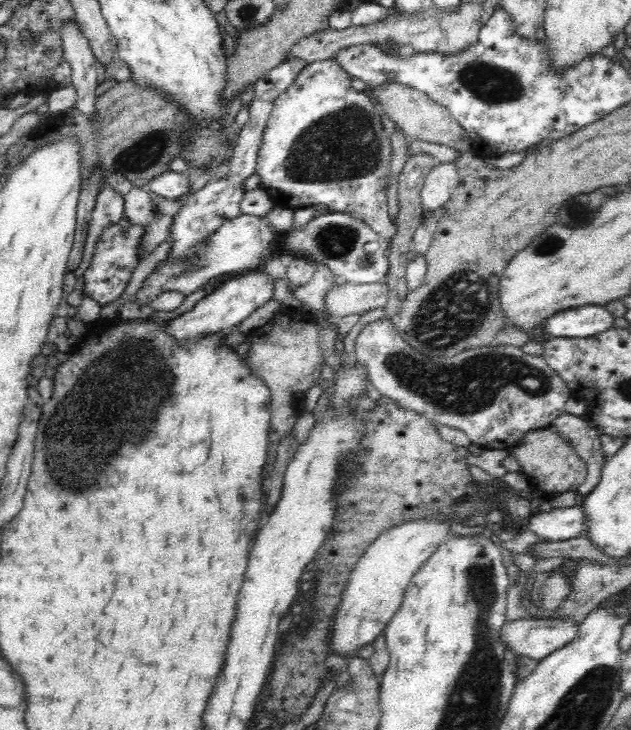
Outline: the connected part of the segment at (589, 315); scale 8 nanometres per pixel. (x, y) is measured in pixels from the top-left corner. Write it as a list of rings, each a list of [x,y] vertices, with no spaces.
[[[586,304],[556,312],[542,320],[540,327],[554,337],[584,338],[613,326],[613,317],[603,305]]]

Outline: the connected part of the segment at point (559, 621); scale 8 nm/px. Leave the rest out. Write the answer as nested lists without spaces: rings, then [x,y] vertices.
[[[569,618],[519,619],[506,621],[502,641],[515,654],[542,660],[578,636],[579,624]]]

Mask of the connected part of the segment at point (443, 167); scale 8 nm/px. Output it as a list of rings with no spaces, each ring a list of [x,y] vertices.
[[[443,163],[432,168],[426,175],[420,192],[420,204],[425,214],[444,208],[457,187],[456,168],[452,163]]]

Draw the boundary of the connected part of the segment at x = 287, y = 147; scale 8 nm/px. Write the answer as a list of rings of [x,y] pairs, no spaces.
[[[336,59],[300,68],[292,84],[273,103],[258,150],[255,173],[262,178],[260,188],[265,189],[275,206],[295,209],[324,204],[327,211],[350,213],[390,240],[396,234],[396,225],[388,217],[386,198],[392,143],[384,131],[379,107],[369,95],[354,89],[352,80]]]

